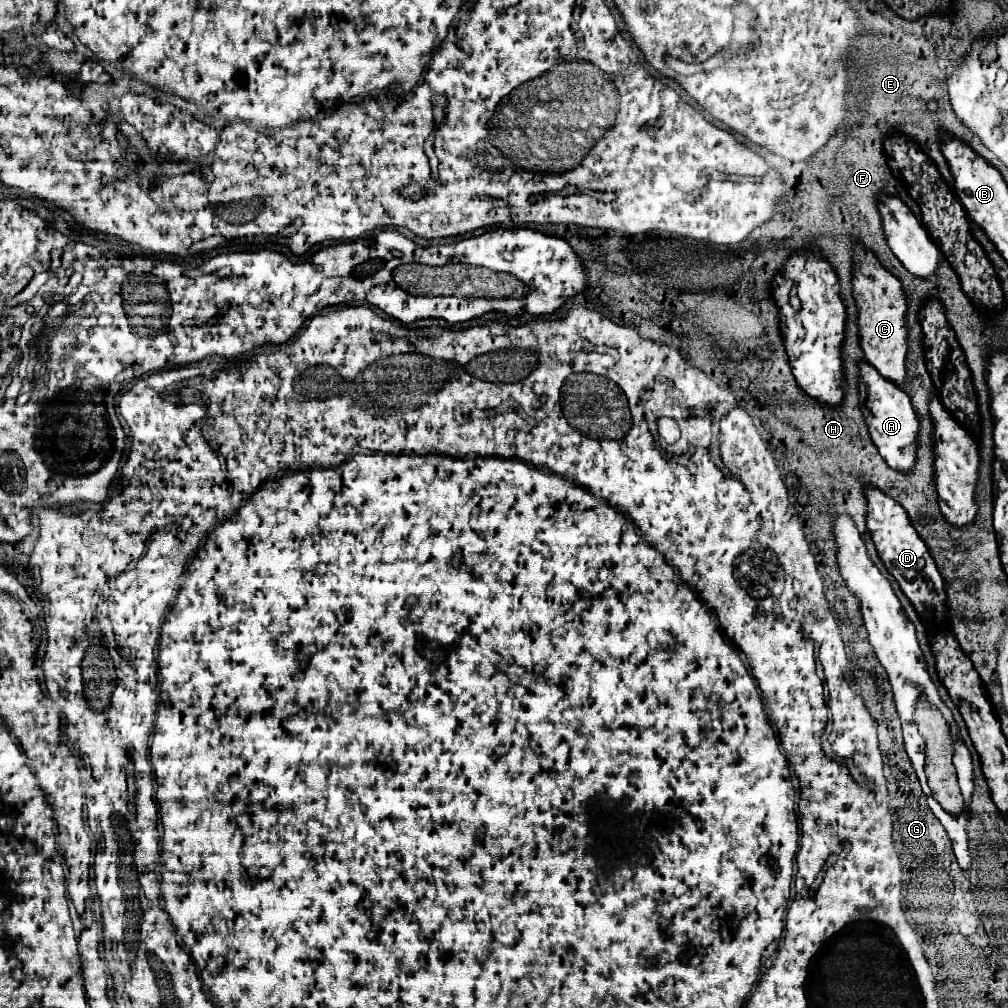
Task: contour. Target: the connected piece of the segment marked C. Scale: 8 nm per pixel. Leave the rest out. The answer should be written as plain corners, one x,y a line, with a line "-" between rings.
866,249
858,253
858,273
854,273
854,299
858,305
860,345
868,363
874,365
884,379
896,383
898,387
906,387
910,383
906,369
906,295
902,291
902,283
892,273
882,269
878,259

